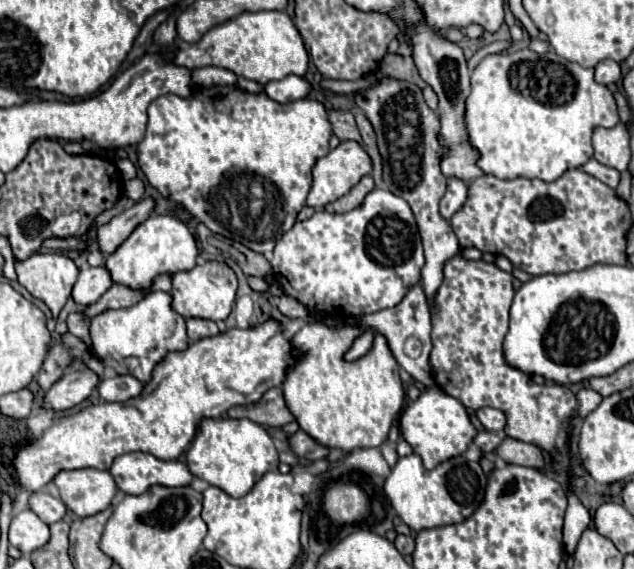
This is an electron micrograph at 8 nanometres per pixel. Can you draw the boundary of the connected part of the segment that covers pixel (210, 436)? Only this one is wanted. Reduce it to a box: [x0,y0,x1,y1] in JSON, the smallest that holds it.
[186,417,278,497]

